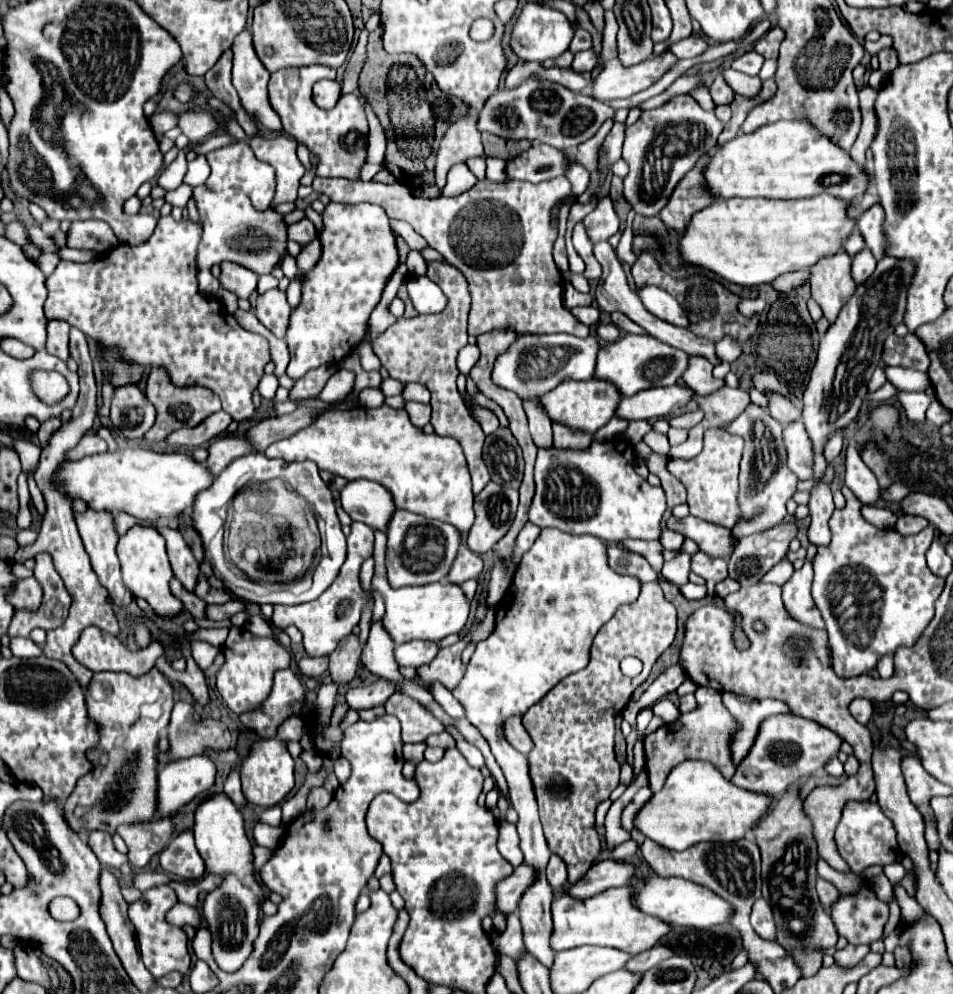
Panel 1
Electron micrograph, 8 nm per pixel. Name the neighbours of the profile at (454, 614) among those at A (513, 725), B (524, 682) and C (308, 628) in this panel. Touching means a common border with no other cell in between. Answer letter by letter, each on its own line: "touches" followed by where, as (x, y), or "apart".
A: apart
B: apart
C: touches (374, 543)

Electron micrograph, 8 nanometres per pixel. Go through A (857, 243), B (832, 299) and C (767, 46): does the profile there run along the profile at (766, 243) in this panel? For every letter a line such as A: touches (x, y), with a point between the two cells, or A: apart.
A: touches (847, 237)
B: touches (825, 257)
C: apart

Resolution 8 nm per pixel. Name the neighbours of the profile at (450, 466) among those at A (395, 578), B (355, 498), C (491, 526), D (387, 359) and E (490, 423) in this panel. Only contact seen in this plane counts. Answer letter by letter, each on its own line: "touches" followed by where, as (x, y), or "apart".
A: touches (434, 520)
B: touches (379, 484)
C: touches (474, 518)
D: touches (464, 457)
E: apart

